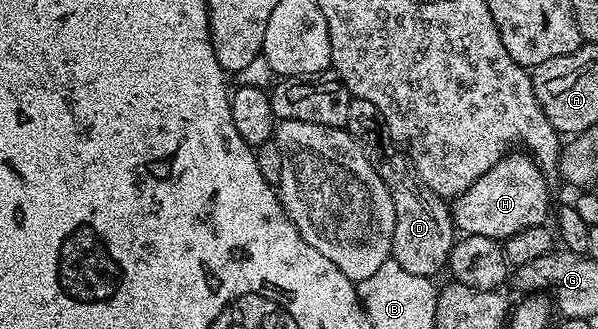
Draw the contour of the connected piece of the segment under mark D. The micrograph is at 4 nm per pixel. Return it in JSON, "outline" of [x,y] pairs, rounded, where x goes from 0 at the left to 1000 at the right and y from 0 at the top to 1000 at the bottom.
{"outline":[[[587,301],[582,334],[584,398],[602,419],[602,435],[612,453],[619,495],[635,529],[642,565],[656,590],[656,614],[662,638],[662,699],[656,711],[656,787],[682,833],[702,833],[721,845],[731,842],[731,827],[747,812],[753,796],[753,763],[763,739],[763,696],[756,632],[741,599],[731,596],[699,535],[699,520],[687,498],[684,474],[652,416],[645,389],[642,347],[622,322],[614,304]]]}

